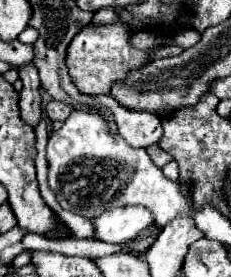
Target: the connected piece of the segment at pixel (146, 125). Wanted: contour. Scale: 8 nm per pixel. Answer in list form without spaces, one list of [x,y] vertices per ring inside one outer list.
[[[99,96],[97,102],[107,106],[115,114],[115,124],[119,126],[119,136],[123,136],[131,146],[147,148],[151,144],[159,144],[161,120],[157,118],[157,114],[125,110],[111,96]]]

